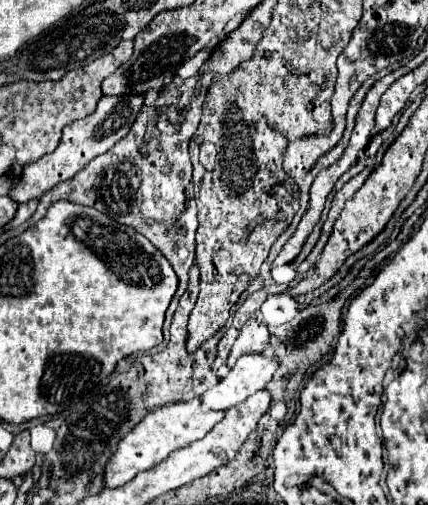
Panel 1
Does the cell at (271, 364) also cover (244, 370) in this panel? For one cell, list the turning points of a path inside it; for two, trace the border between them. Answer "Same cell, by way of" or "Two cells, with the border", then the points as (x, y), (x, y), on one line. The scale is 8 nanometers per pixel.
Same cell, by way of (258, 371)

